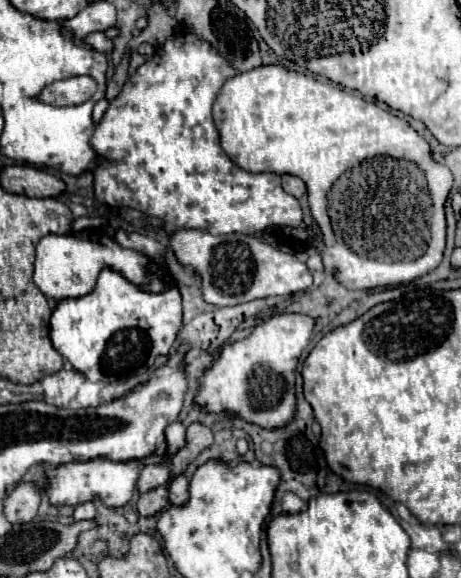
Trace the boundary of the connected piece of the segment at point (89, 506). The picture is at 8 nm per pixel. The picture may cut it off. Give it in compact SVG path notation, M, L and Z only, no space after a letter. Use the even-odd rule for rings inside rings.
M86 502L86 504L76 506L72 518L74 518L74 520L94 520L94 516L96 516L94 504L92 504L92 502Z

